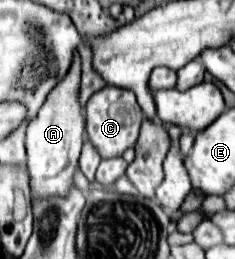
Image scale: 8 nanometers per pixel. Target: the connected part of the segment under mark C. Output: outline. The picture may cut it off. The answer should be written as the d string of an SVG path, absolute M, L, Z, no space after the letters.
M104 86L100 92L92 94L92 98L88 100L86 110L88 110L88 118L86 118L88 140L94 142L94 146L98 148L98 152L104 160L118 158L128 148L136 146L138 128L140 128L140 122L142 122L144 114L142 114L142 110L136 102L136 96L132 96L132 92L122 90L122 88Z

